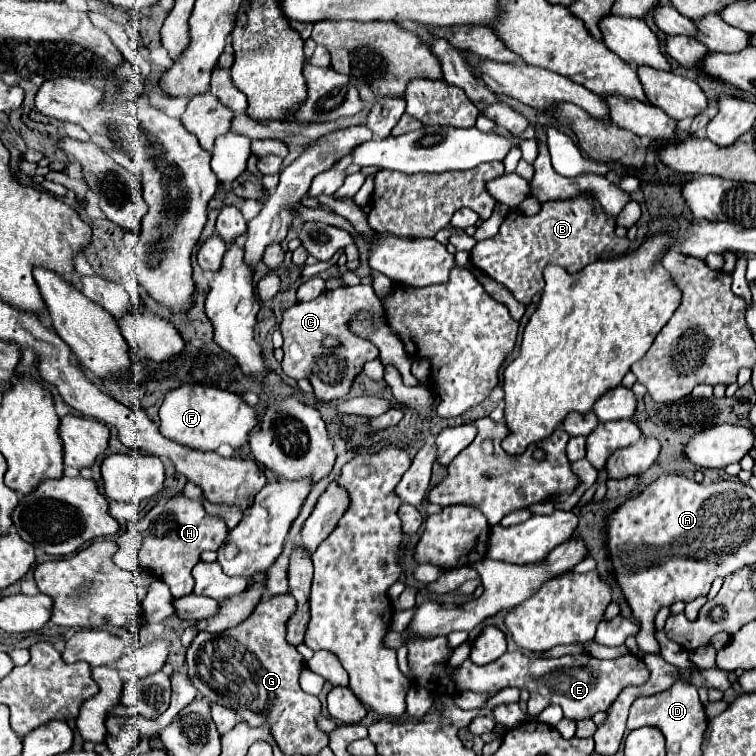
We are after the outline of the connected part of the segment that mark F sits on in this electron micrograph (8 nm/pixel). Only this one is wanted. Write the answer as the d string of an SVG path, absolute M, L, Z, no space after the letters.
M185 384L167 392L165 402L159 408L159 420L159 430L165 438L201 452L217 450L221 442L227 442L233 450L239 450L249 442L251 430L259 424L255 408L249 406L241 396L199 384Z

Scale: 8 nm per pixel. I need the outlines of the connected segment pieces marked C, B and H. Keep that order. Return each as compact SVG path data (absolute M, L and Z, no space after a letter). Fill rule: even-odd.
M371 284L339 286L335 290L321 292L317 298L309 302L297 302L289 306L283 312L283 320L279 324L279 330L285 338L285 344L283 344L285 358L281 362L283 372L293 380L307 378L313 386L313 394L317 396L317 400L331 402L347 396L355 376L363 370L365 362L375 360L379 356L379 350L375 348L373 342L357 336L349 328L351 318L363 312L373 314L375 324L383 322L381 314L385 312ZM327 336L335 336L339 340L339 346L333 346L333 348L323 346L323 340Z
M581 194L571 200L543 202L541 210L535 216L525 216L525 214L519 214L519 210L511 210L505 216L495 238L475 244L475 248L471 250L471 264L477 266L479 270L483 270L493 280L497 280L499 284L503 284L515 296L515 300L519 300L521 304L527 306L527 304L531 304L531 298L543 290L543 268L545 266L561 264L569 274L577 274L587 264L599 260L603 256L613 256L615 252L625 254L629 244L631 242L627 238L615 236L615 220L609 218L607 214L603 214L603 210L593 200L589 200L585 194Z
M183 494L153 506L139 520L137 526L143 536L139 550L141 566L159 580L163 580L169 586L173 598L183 598L191 594L195 584L191 570L199 562L199 554L203 550L219 550L227 538L225 522L217 516L209 516L201 502L189 500Z

